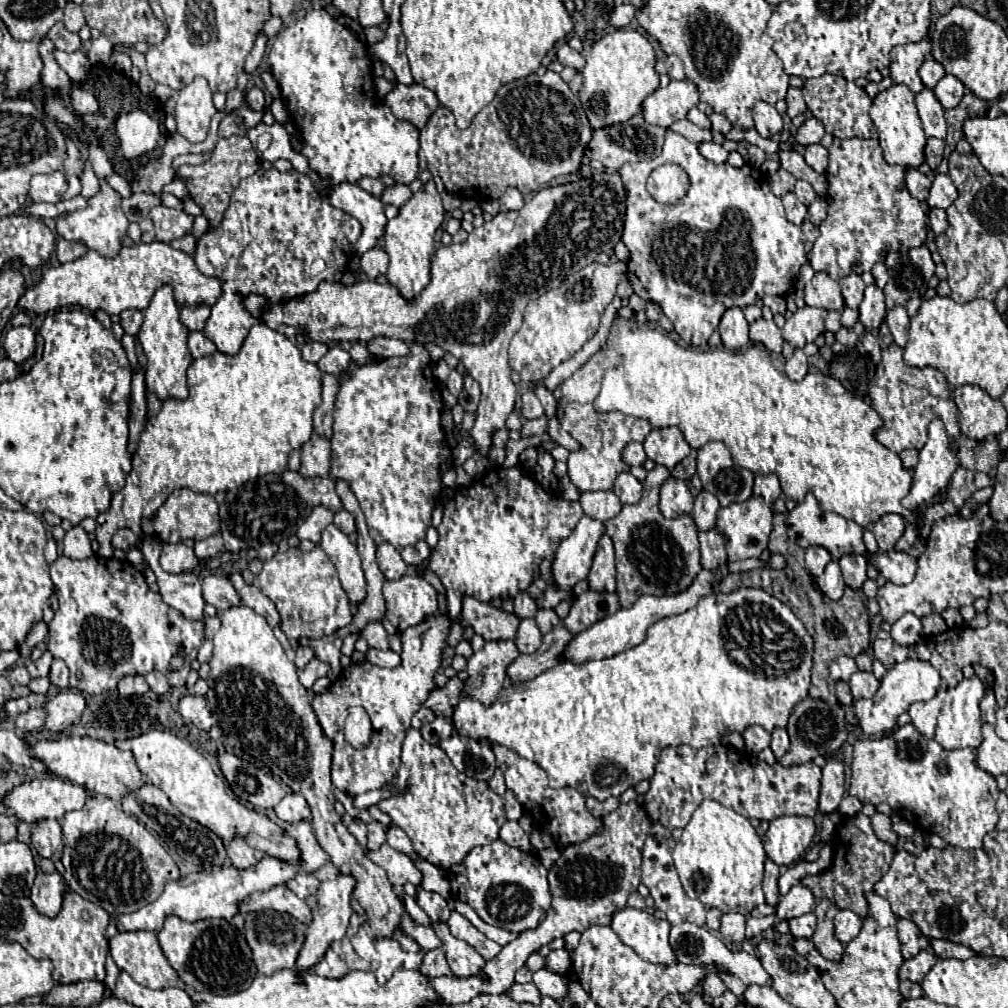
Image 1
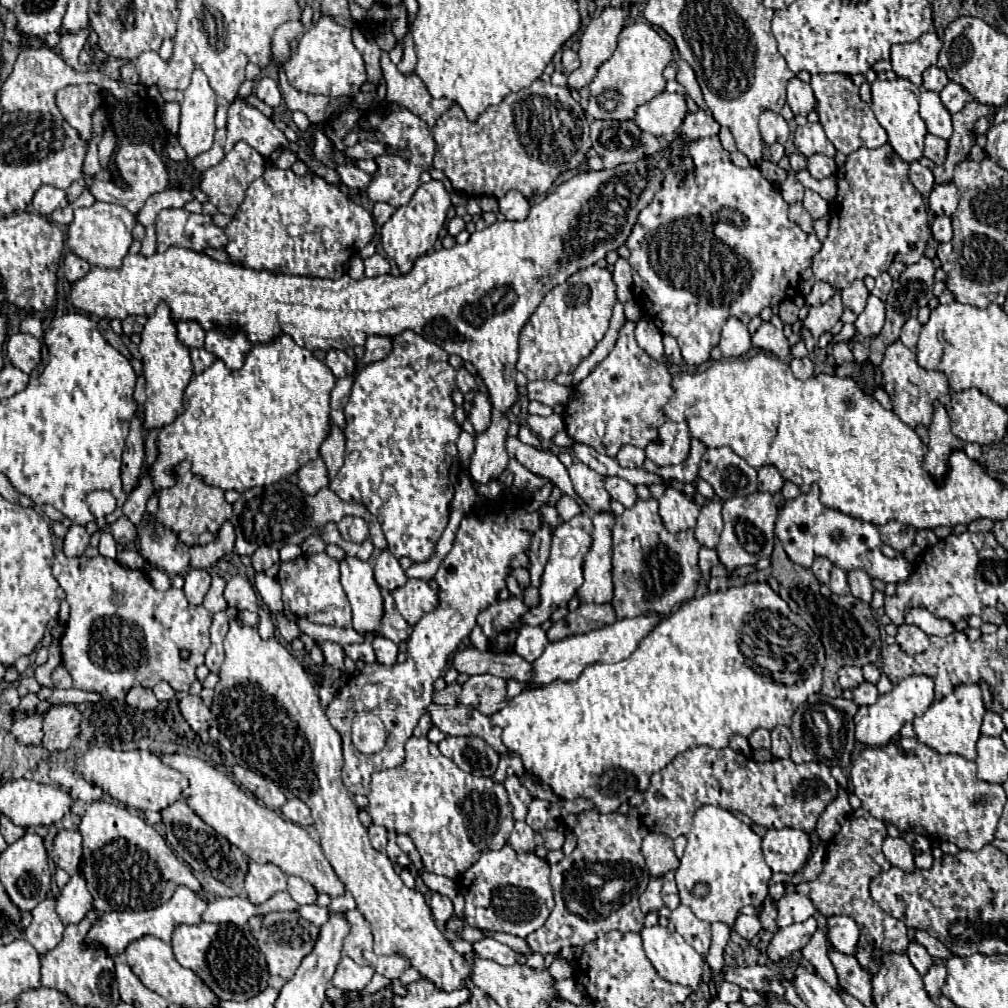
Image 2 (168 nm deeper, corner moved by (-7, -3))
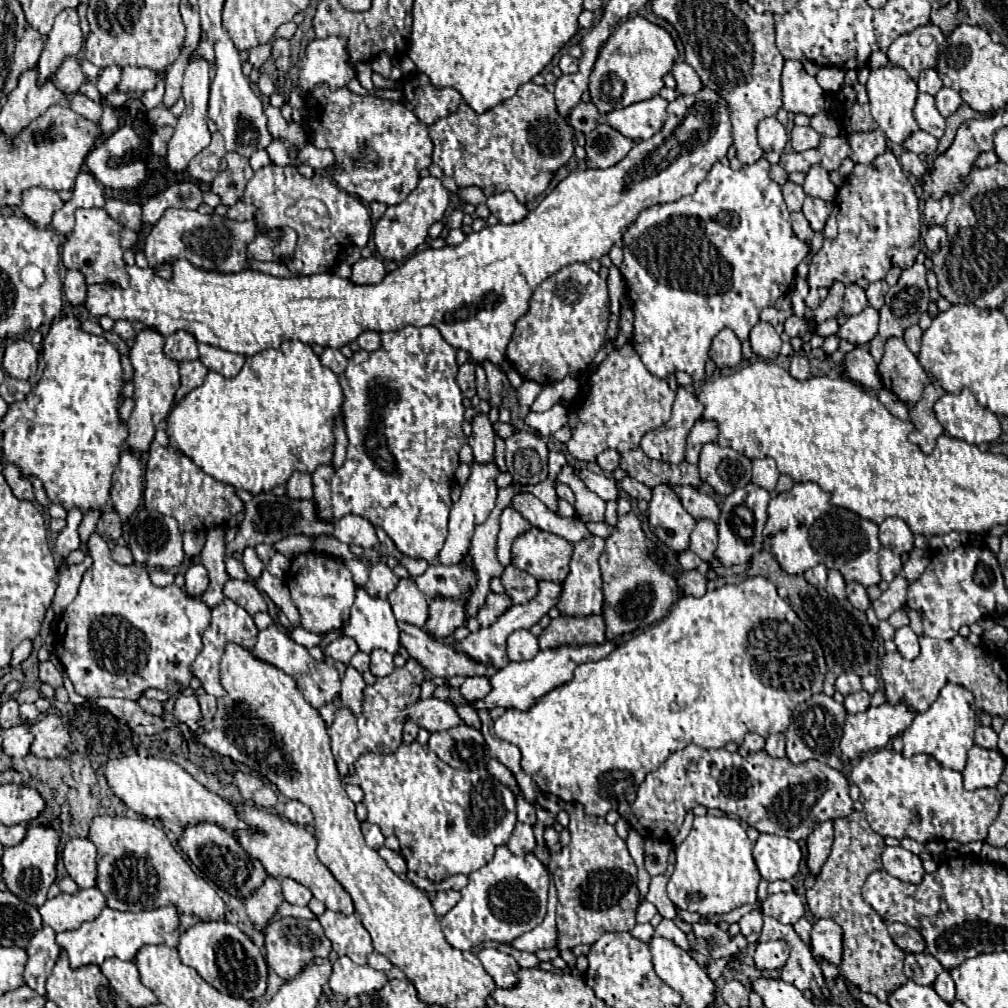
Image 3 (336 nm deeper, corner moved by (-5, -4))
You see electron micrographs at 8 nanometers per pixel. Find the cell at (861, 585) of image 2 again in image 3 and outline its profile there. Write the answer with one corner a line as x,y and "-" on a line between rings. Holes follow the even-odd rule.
850,581
846,585
846,593
848,593
848,599
850,599
850,603
854,607
860,607
862,611
868,609
870,599
868,599
868,593
866,593
866,587
864,585
860,585
858,581

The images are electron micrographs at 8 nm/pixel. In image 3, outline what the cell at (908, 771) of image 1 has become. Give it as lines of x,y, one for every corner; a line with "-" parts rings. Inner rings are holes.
878,749
866,753
850,773
852,783
860,789
860,803
864,805
870,827
886,837
910,837
918,843
928,841
984,841
990,823
996,819
1002,795
998,789
966,791
962,773
942,767
930,755
904,757
894,749

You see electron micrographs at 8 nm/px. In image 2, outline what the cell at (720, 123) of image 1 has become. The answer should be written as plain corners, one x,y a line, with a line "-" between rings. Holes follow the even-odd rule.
676,60
672,66
674,66
676,74
678,74
678,76
676,76
678,82
688,90
688,94
694,98
694,102
705,110
704,98
702,98
700,86
698,86
698,82
696,82
696,76
694,76
694,70
690,68
690,64
686,64
684,60

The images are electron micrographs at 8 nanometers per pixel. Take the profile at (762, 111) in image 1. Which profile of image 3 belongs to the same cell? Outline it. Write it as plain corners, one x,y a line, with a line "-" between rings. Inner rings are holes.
776,117
762,119
758,123
758,143
760,143
760,147
764,151
782,153
786,141
788,141
788,133
786,133
784,125

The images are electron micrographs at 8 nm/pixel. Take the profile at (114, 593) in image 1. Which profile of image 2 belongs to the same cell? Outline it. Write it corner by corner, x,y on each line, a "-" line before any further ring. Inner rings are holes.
56,556
52,572
66,592
66,602
70,604
70,618
60,640
60,650
62,666
70,672
74,688
98,692
110,700
124,700
128,690
134,686
154,688
160,680
166,680
176,692
188,692
190,684
196,680
194,670
204,662
204,654
210,648
208,628
212,624
212,612
208,612
202,604
190,606
184,590
154,590
144,570
124,568
116,560
104,556
-
182,650
190,652
188,660
180,656

